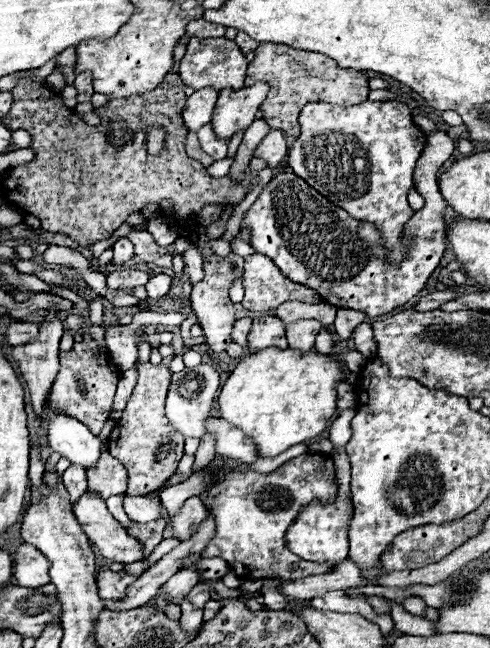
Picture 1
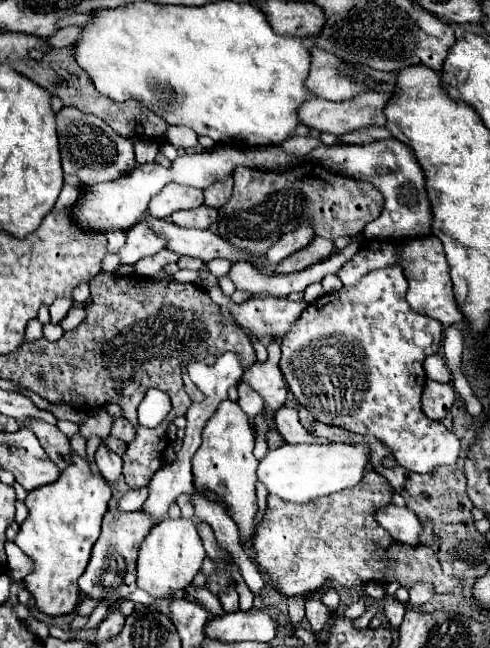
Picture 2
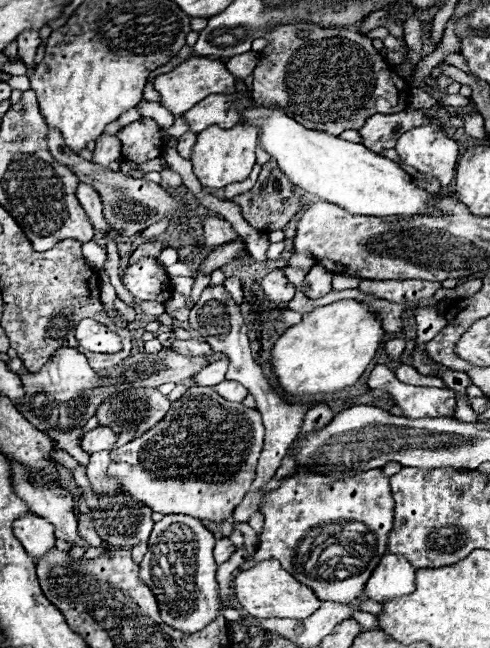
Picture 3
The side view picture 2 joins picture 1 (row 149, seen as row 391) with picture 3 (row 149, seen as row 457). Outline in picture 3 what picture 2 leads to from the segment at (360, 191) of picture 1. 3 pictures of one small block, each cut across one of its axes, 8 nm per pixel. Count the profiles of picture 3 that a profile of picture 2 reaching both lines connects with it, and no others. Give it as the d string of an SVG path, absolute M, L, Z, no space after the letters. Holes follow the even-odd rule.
M430 118L428 124L418 126L406 134L402 134L394 146L394 150L398 152L400 160L408 166L414 166L416 170L430 174L434 178L438 178L438 182L442 186L448 186L454 178L454 166L458 160L458 144L454 142L454 138L448 134L448 128L463 127L462 118L448 118L448 120L440 120L440 118Z

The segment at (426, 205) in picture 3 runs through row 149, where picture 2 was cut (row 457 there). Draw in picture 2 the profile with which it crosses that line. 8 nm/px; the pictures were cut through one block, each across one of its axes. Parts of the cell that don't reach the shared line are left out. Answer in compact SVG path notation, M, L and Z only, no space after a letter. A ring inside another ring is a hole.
M284 444L276 450L268 450L268 454L260 460L258 464L258 482L262 482L268 490L268 494L280 496L286 502L294 504L308 504L310 500L316 500L320 496L328 496L332 492L356 486L360 478L364 476L364 466L368 464L368 450L362 444L326 444L326 446L316 446L316 444Z

